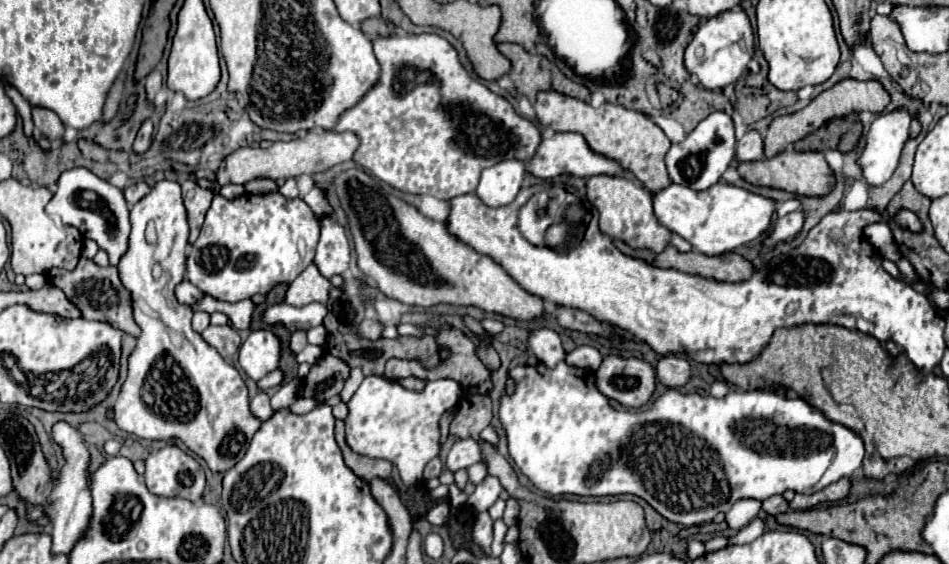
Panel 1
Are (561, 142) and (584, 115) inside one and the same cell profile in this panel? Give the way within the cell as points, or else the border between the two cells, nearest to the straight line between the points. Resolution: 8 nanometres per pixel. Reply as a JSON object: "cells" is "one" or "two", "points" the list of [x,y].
{"cells":"two","points":[[551,133],[580,133],[593,151],[618,161],[621,167],[631,174],[631,177]]}

